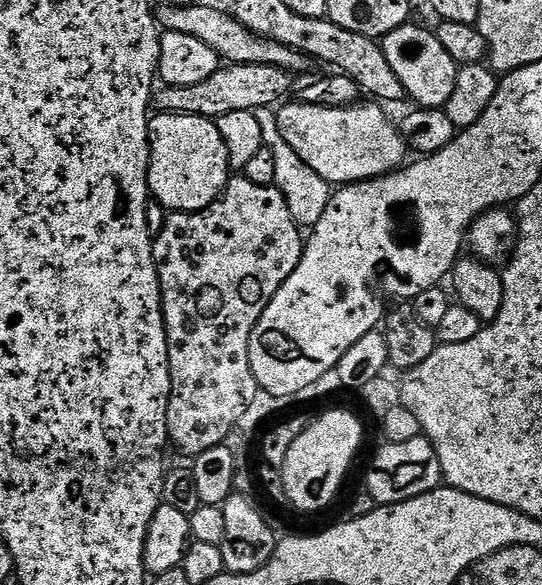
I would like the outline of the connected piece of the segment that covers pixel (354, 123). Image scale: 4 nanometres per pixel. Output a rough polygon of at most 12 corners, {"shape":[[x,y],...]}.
{"shape":[[285,102],[287,145],[331,186],[406,163],[398,125],[373,102]]}

